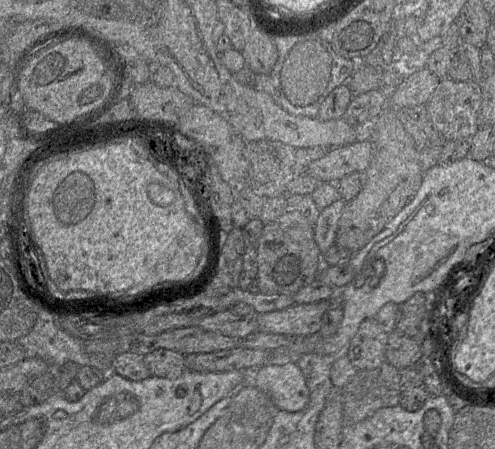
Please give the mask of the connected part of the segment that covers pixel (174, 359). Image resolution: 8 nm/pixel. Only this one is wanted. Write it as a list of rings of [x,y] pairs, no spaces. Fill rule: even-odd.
[[[156,349],[144,355],[144,362],[151,375],[162,378],[177,378],[189,370],[185,355],[169,349]]]

